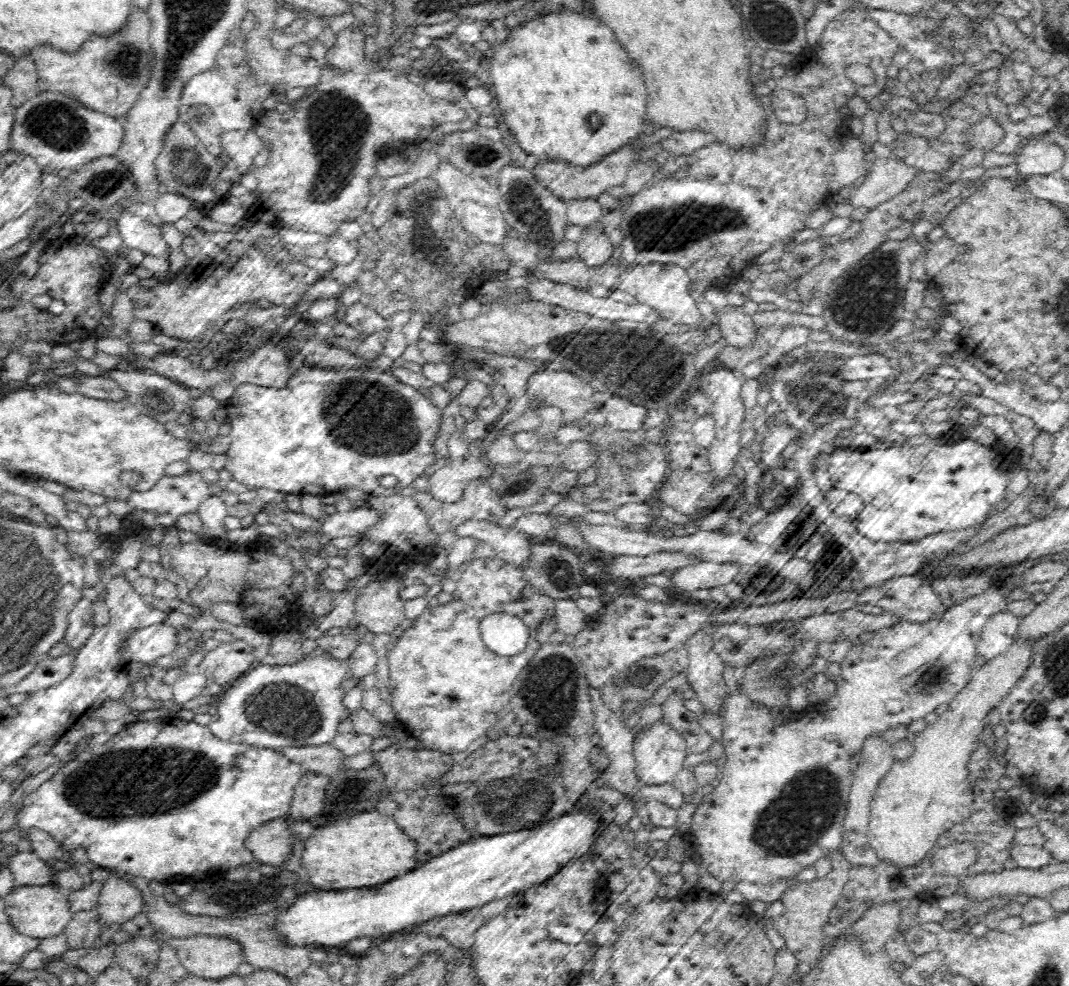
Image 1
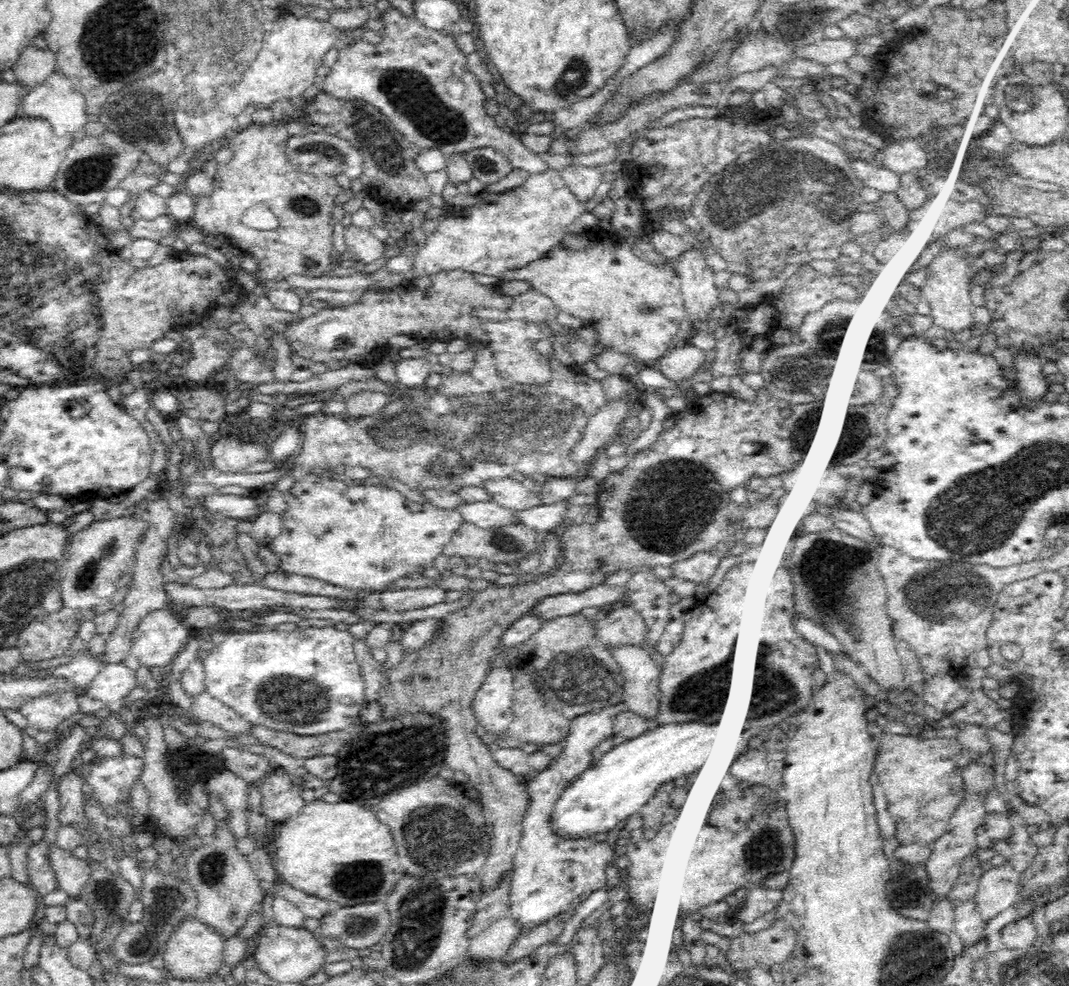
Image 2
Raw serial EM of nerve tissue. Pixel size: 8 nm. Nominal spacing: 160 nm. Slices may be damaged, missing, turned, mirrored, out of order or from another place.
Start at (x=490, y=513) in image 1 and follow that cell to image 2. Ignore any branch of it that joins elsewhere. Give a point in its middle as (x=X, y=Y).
(x=480, y=428)

